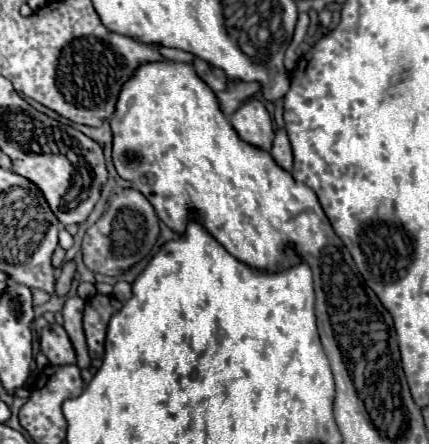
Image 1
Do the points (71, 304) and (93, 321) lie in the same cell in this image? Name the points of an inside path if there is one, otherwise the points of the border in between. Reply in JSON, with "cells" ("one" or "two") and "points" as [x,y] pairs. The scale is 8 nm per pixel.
{"cells":"two","points":[[86,301],[82,325],[84,326],[84,335],[86,336],[86,343],[88,346],[89,356]]}

